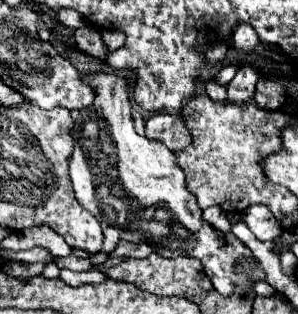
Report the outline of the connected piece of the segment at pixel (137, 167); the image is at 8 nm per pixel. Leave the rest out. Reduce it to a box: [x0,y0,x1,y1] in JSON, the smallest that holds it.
[70,72,264,296]

